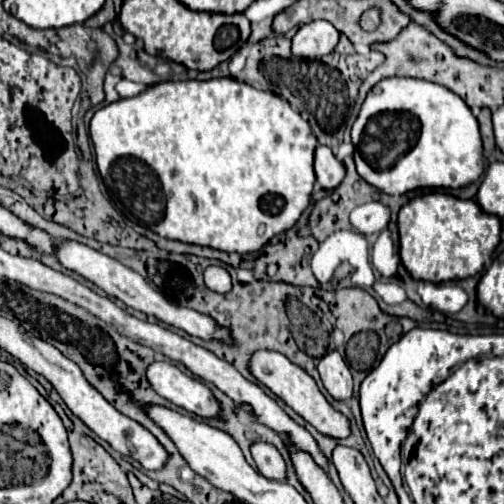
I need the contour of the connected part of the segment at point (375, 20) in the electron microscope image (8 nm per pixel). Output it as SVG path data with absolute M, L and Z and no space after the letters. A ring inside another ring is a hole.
M370 9L362 15L362 21L360 25L366 29L366 31L374 31L378 25L380 25L380 13L376 9Z

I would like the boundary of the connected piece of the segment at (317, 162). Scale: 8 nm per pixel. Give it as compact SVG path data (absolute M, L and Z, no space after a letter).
M324 145L316 147L314 153L314 171L316 171L316 181L324 189L334 189L342 183L346 175L346 167L342 161L338 161L332 153L332 149L326 149Z

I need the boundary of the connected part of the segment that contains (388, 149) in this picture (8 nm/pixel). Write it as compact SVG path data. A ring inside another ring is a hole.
M422 79L378 81L352 125L352 143L358 175L388 195L420 187L466 187L484 171L482 137L470 107L450 89Z

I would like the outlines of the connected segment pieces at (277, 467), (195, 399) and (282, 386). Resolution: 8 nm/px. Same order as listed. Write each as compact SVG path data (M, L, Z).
M254 443L250 447L252 457L256 461L258 471L266 477L266 479L274 479L274 481L286 481L286 463L284 457L280 455L280 451L274 445L268 443Z
M152 363L146 371L150 385L158 395L188 413L204 419L220 419L222 407L214 393L200 381L182 373L174 363Z
M256 351L250 361L252 375L266 385L274 395L278 395L288 407L292 407L304 421L308 421L312 427L316 427L322 435L332 439L346 439L350 437L350 419L336 411L328 399L320 393L316 381L300 367L296 367L290 359L286 359L282 353L276 351Z

